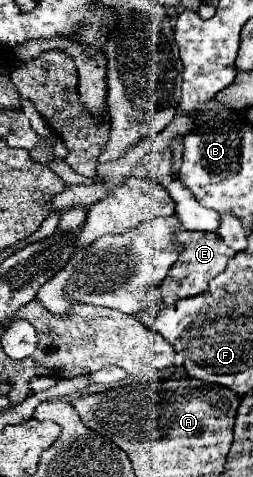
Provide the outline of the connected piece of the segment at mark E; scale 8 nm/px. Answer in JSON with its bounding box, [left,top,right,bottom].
[160,232,236,306]

